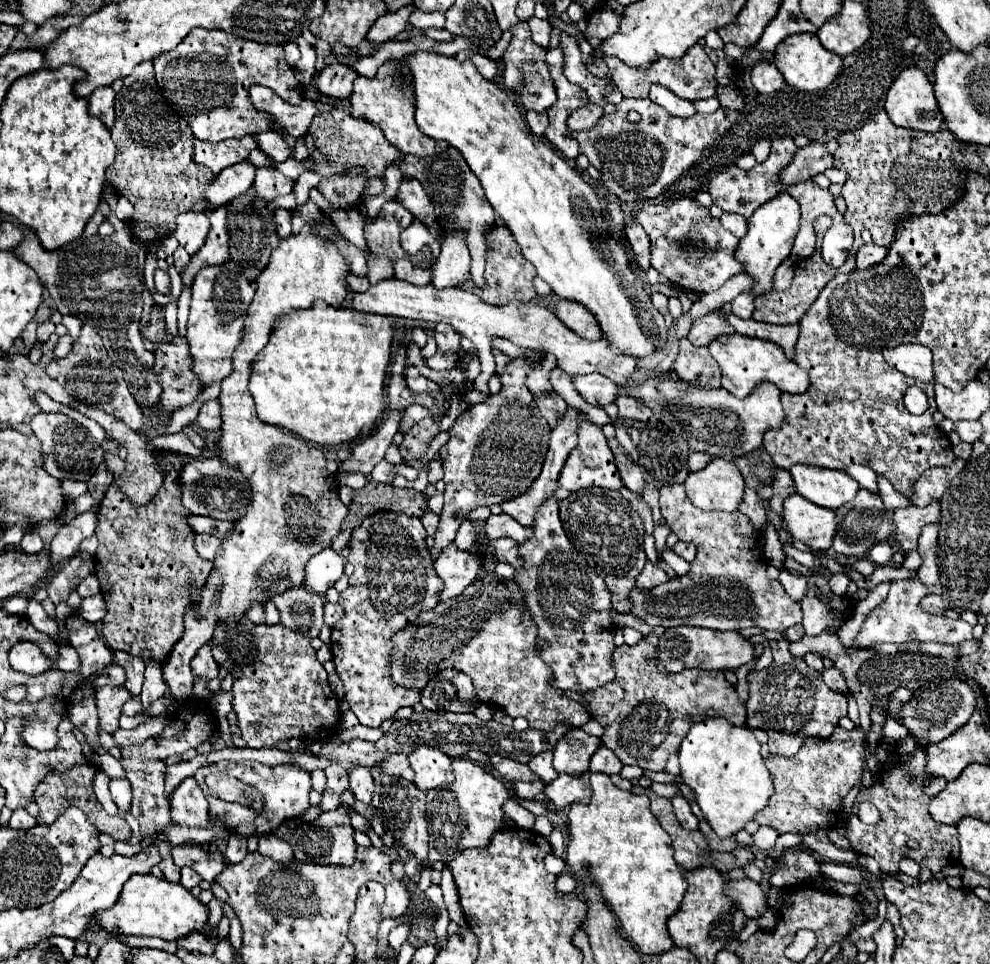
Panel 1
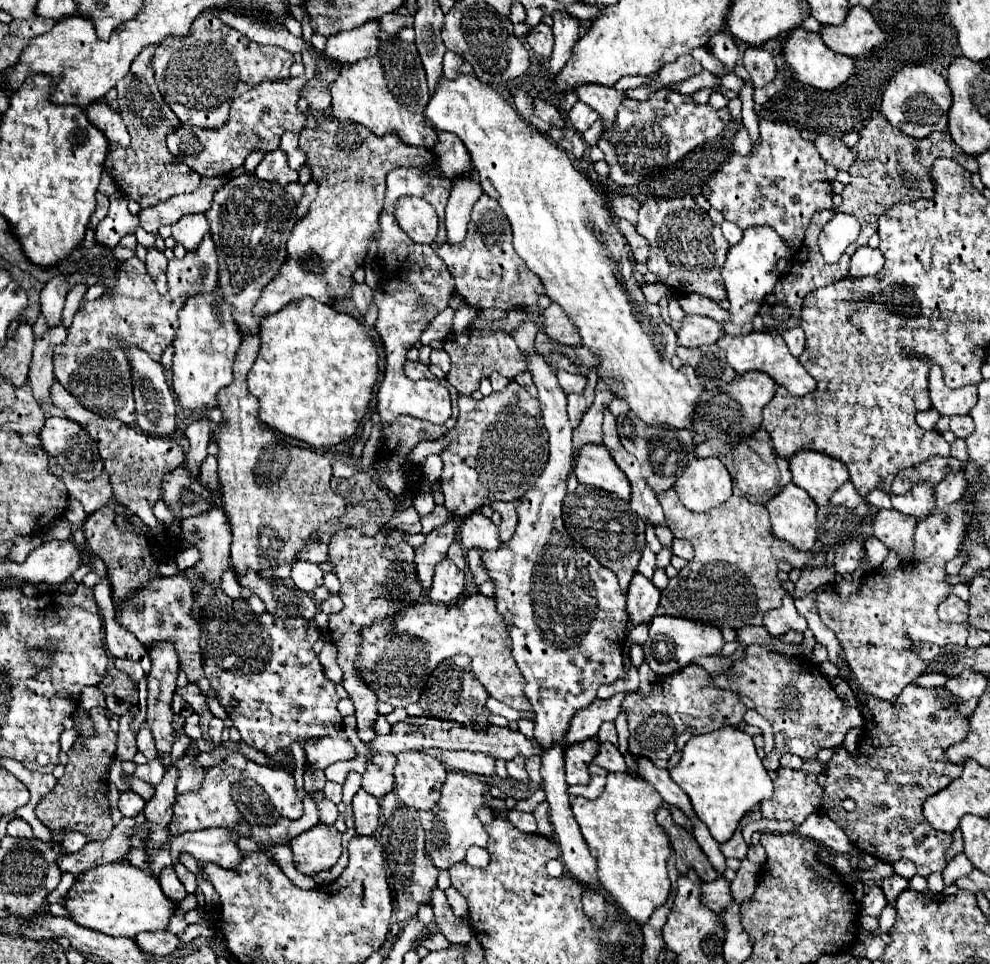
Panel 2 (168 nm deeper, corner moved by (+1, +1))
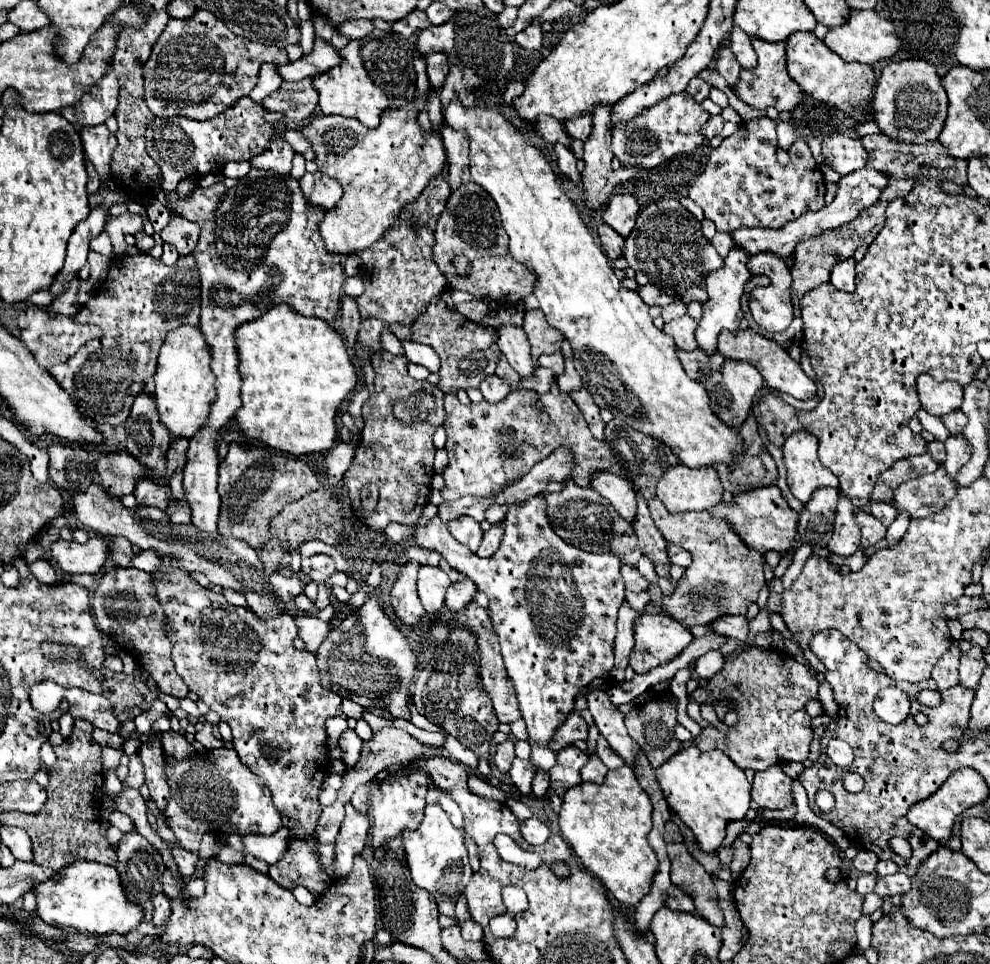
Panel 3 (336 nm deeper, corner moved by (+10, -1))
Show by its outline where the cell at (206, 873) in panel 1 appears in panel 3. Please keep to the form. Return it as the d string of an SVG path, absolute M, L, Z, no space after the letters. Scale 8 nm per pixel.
M280 828L274 834L248 834L244 838L244 854L252 854L268 864L276 864L288 850L288 830Z

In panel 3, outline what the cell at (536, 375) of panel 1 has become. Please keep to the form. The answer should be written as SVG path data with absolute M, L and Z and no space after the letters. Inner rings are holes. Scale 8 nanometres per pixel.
M440 296L432 298L426 304L426 310L414 320L412 338L416 342L428 344L440 356L438 388L444 394L456 394L458 390L478 388L478 382L482 382L482 378L494 374L496 364L502 356L502 352L496 350L498 346L494 342L494 328L484 328L480 324L470 322L468 318L452 310ZM458 330L466 330L466 332L458 336Z

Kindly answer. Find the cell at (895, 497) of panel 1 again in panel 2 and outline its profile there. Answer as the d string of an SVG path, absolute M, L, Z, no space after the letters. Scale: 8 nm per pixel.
M917 484L911 492L907 494L891 494L891 502L893 502L893 508L903 512L903 514L909 514L909 516L915 516L915 518L925 518L931 508L935 506L935 492L929 484Z

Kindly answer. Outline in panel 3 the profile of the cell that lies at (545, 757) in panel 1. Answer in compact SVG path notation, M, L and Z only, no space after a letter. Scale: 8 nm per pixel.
M514 758L514 764L510 768L510 778L514 782L514 786L522 792L522 794L530 794L532 792L532 778L536 774L536 768L520 758Z

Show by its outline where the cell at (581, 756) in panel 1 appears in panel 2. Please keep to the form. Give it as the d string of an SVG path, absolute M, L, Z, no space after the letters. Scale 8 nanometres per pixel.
M587 738L577 744L569 744L565 748L565 772L567 772L567 784L589 784L587 766L591 764L595 752L599 750L599 744L593 738Z

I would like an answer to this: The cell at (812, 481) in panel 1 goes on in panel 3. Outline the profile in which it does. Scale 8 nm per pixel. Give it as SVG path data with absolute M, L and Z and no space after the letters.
M808 432L792 434L784 446L784 462L788 470L790 492L806 504L816 488L838 488L838 478L818 460L818 438Z

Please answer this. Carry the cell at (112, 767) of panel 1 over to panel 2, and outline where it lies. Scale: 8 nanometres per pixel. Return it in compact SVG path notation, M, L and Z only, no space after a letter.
M125 774L125 780L129 782L131 790L135 790L135 792L137 792L139 796L143 796L145 800L149 800L149 798L151 798L151 792L155 792L151 784L147 784L147 782L139 780L139 778L137 778L137 776L133 776L133 774Z

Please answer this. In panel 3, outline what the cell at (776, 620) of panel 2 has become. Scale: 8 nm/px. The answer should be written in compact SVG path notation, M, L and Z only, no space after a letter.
M722 616L710 624L714 634L720 636L734 636L738 640L746 640L748 634L748 620L746 616Z

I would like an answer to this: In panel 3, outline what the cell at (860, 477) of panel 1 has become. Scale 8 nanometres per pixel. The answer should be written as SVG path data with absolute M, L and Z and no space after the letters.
M874 502L874 504L870 504L870 512L882 522L882 524L886 524L886 526L890 526L894 520L896 520L896 510L894 510L894 506L892 504L886 504L886 502Z

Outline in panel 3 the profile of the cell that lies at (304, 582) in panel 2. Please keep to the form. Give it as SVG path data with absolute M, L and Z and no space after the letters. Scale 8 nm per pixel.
M274 572L274 574L270 574L268 582L270 582L270 586L272 586L272 594L274 594L280 602L290 602L290 600L294 600L294 598L302 592L302 586L300 586L300 582L298 582L296 576L284 578L284 576L280 576L278 572Z

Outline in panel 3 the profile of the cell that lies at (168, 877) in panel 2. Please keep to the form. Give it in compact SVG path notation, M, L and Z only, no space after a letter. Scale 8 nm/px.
M158 894L154 898L154 916L152 916L152 924L154 926L164 926L164 922L170 916L170 900L164 894Z

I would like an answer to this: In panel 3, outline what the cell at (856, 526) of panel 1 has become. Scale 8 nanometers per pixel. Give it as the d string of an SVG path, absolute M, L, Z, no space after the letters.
M818 488L812 494L812 498L806 502L800 514L798 524L800 542L812 548L824 548L824 544L830 540L830 530L834 528L836 500L838 500L836 488Z

